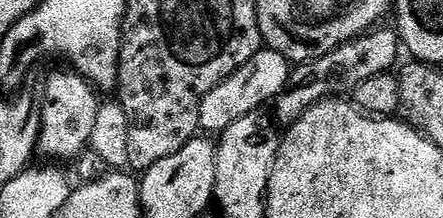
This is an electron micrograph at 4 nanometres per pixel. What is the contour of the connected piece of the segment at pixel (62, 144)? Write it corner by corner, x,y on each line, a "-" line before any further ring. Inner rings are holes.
61,67
49,77
45,90
39,93
41,107
41,134
37,140
40,156
54,157
57,161
72,162
84,152
91,139
92,127
99,106
98,90
80,73

